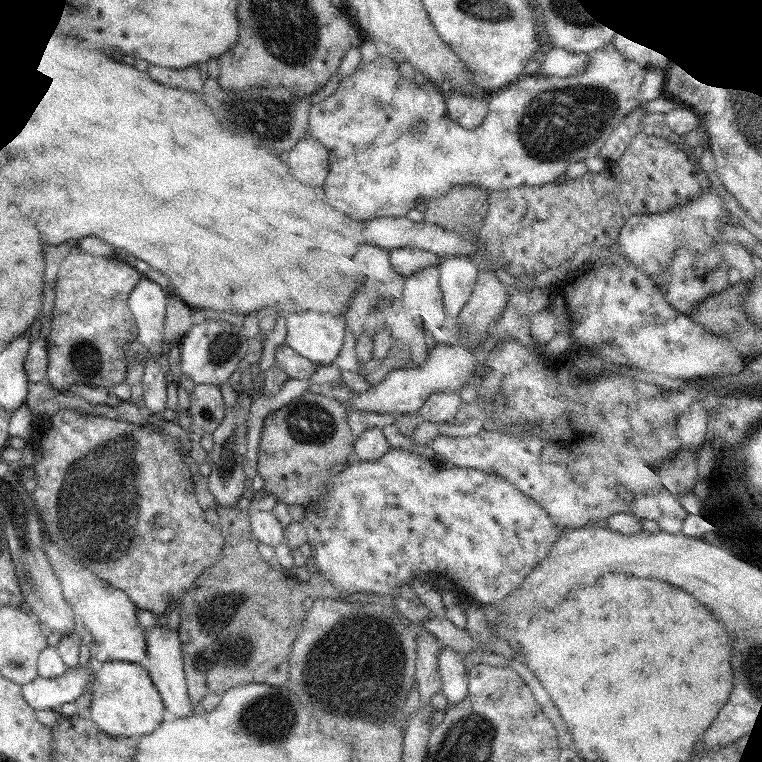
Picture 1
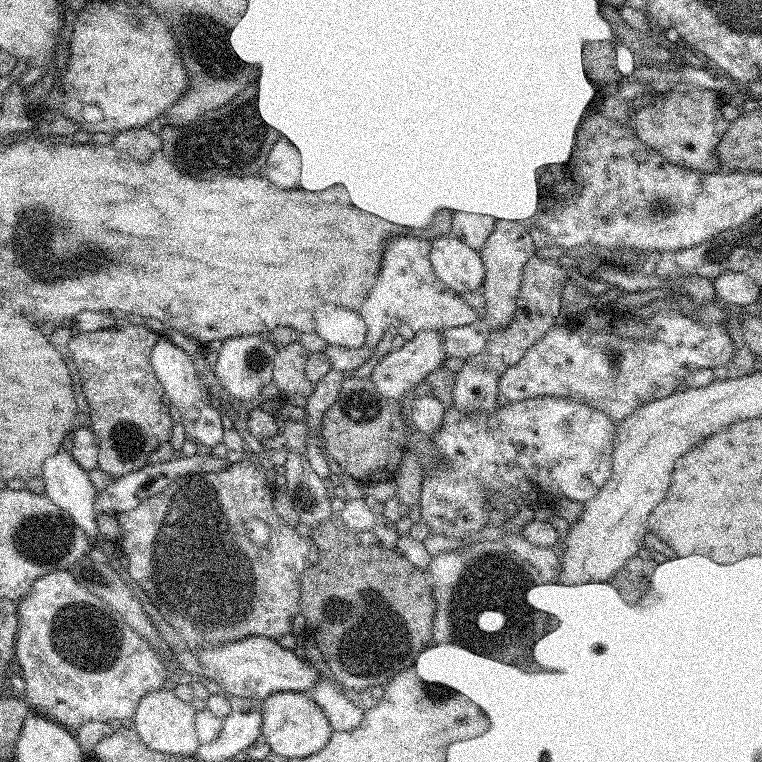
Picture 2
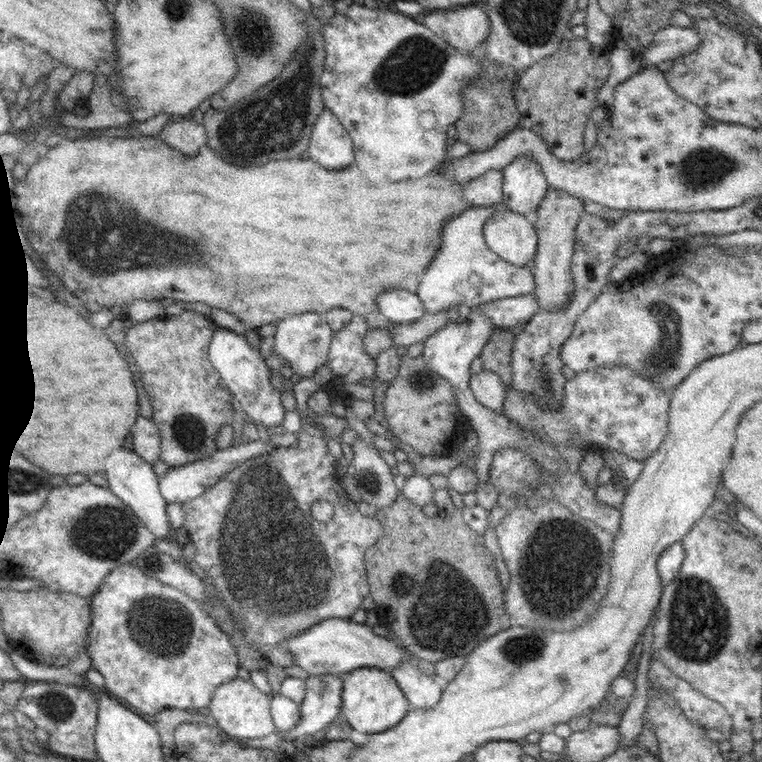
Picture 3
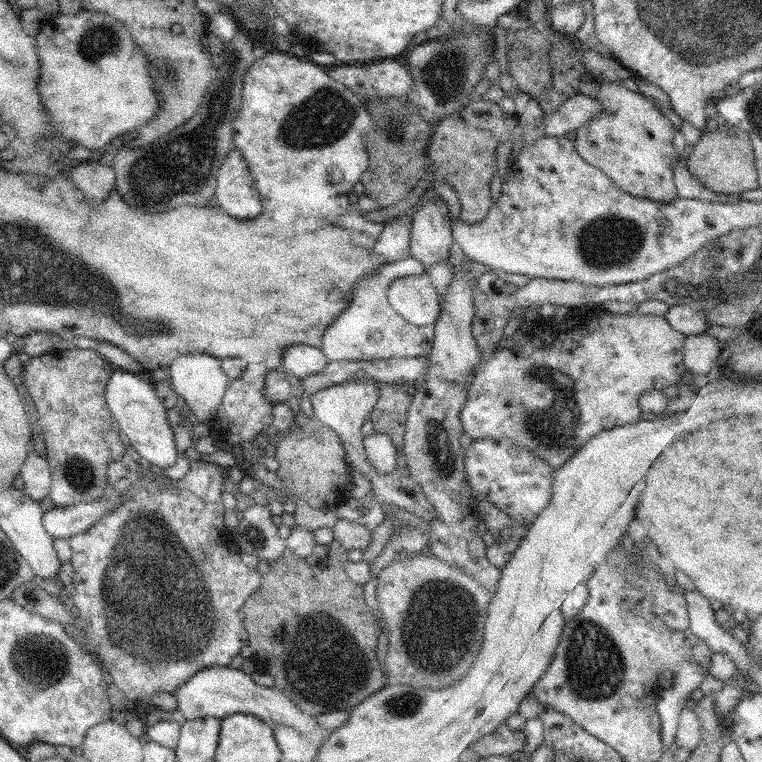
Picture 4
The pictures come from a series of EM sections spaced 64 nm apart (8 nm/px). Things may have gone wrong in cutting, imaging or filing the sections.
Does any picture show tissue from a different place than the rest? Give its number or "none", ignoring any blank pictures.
none

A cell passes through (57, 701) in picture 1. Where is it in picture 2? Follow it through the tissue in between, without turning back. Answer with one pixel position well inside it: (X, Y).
(241, 728)

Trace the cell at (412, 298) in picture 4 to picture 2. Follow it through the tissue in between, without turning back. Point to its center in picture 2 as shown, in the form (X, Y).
(458, 266)

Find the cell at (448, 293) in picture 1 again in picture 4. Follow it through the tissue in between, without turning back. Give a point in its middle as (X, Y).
(431, 239)

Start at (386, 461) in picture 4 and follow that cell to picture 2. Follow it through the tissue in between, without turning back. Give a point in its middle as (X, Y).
(427, 412)

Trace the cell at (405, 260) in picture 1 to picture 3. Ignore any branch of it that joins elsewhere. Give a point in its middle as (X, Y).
(485, 191)

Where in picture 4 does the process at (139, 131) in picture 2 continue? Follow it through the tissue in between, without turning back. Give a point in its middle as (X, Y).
(96, 180)

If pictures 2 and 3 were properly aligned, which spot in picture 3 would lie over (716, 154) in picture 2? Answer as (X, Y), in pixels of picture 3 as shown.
(759, 108)

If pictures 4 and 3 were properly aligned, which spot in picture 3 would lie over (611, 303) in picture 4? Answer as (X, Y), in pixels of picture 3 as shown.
(710, 233)

